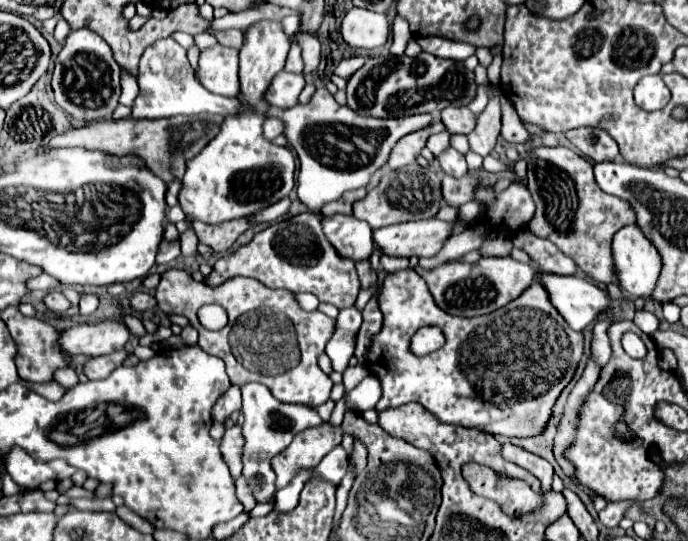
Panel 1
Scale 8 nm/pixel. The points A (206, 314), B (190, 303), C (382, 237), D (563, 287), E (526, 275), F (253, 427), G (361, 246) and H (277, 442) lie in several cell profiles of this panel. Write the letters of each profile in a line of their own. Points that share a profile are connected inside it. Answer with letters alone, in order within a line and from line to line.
A
B
C
D
E
F H
G

